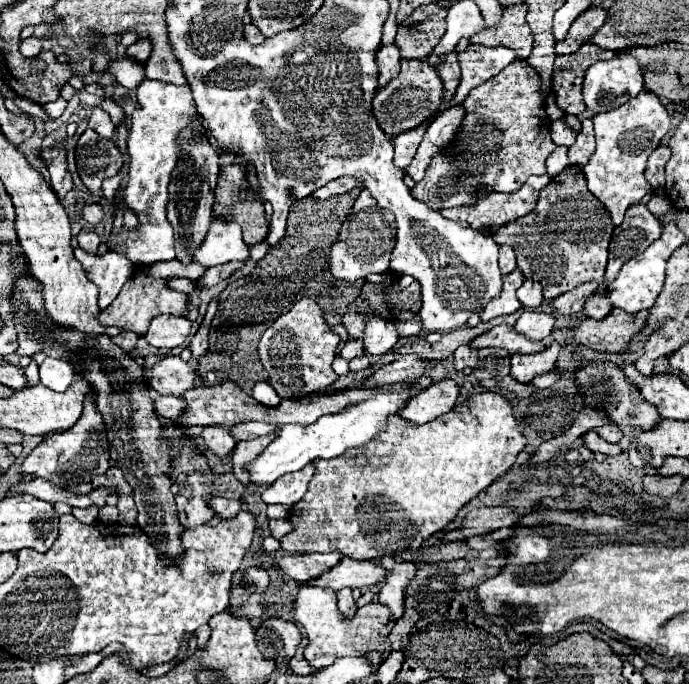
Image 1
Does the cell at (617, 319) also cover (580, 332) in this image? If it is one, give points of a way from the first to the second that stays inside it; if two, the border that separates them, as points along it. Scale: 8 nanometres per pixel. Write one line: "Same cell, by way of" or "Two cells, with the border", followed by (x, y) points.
Same cell, by way of (600, 333)

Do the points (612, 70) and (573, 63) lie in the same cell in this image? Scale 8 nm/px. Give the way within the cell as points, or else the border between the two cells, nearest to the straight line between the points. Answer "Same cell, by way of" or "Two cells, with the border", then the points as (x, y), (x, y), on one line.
Two cells, with the border (587, 108), (582, 90), (588, 68), (593, 66), (593, 63), (608, 61), (614, 58), (615, 53)

